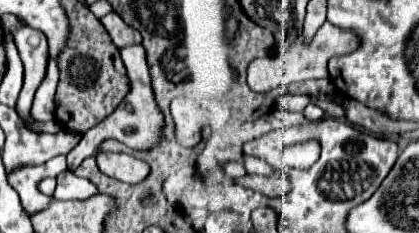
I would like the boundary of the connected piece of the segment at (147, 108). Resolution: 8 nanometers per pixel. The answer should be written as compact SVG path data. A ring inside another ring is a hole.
M126 46L126 48L120 50L120 54L122 54L124 66L128 70L132 90L110 116L106 116L102 122L98 122L94 128L90 128L84 134L82 142L68 154L68 166L78 166L84 158L94 156L96 154L96 138L114 138L114 140L126 144L132 150L152 150L152 148L156 148L160 144L160 140L164 136L162 134L162 130L164 130L164 116L162 116L162 110L158 108L158 104L154 100L144 46Z

